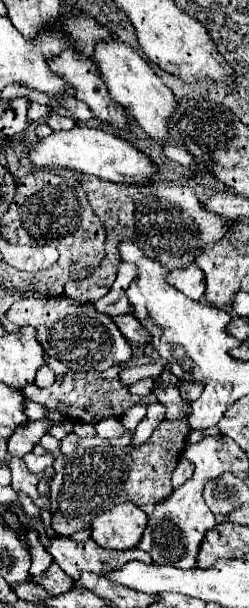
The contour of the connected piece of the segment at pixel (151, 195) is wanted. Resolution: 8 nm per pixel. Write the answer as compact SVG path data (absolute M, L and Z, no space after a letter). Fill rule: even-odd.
M76 175L76 179L84 187L94 213L106 229L106 257L102 257L100 269L92 271L86 279L70 279L64 285L64 293L80 303L92 303L110 291L120 263L116 245L122 239L134 241L148 257L158 259L168 269L178 269L192 263L202 251L202 245L218 241L228 229L228 221L224 217L204 211L194 189L188 185L168 181L148 185L116 185L92 175Z

